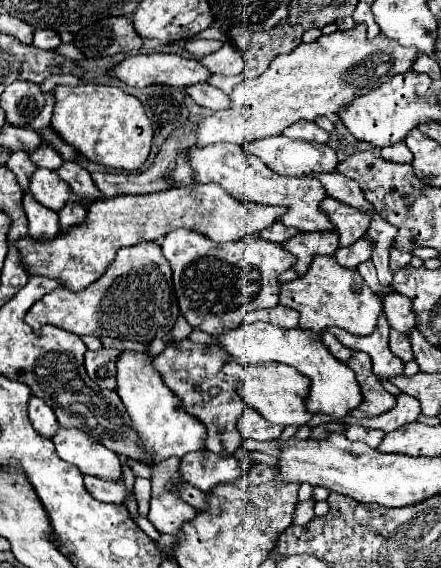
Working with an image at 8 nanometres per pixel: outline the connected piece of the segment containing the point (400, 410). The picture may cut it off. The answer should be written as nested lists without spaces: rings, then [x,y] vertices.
[[[400,393],[396,397],[396,405],[394,409],[390,409],[388,413],[384,415],[378,415],[378,417],[370,417],[370,419],[357,419],[351,415],[344,418],[344,423],[347,425],[359,424],[364,427],[374,427],[374,429],[382,429],[386,433],[390,431],[396,431],[408,423],[414,423],[420,415],[420,403],[418,399],[406,395],[406,393]]]

